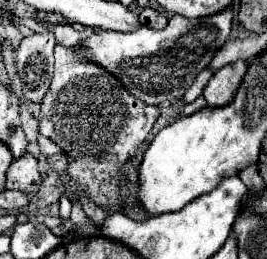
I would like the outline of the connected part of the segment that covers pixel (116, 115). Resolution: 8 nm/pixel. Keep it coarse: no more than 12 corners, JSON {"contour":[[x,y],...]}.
{"contour":[[58,44],[40,134],[110,214],[160,108]]}

